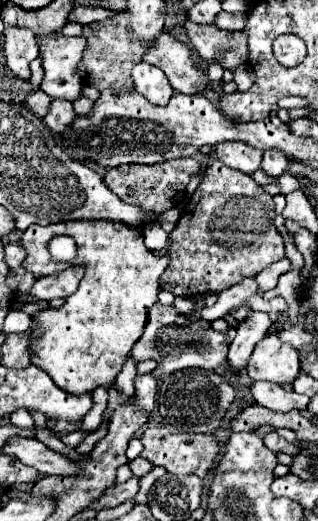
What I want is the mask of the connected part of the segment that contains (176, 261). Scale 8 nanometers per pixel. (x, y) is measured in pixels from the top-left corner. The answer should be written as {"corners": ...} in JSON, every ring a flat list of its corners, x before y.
{"corners":[[214,161,206,169,202,183,198,185,186,209,182,211,182,217,176,223,174,231,168,235,170,245,160,251,154,251,156,255,170,257,168,269,160,277,160,287,176,297,198,297,206,293,220,293,240,283,244,277,258,275,264,267,280,261,285,256,285,244,274,227,274,217,276,213,272,195,268,195,260,185,256,185,252,177,228,169,222,161]]}

